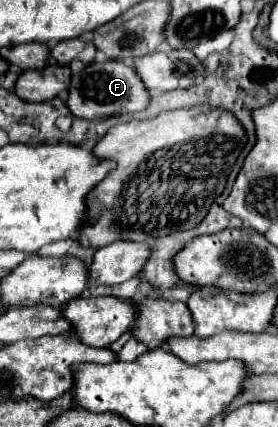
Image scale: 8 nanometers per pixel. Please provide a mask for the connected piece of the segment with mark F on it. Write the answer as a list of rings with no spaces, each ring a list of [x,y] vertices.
[[[107,59],[103,63],[89,63],[81,73],[75,73],[69,87],[67,107],[79,119],[101,119],[107,115],[137,113],[149,105],[149,91],[133,71],[123,61]]]

